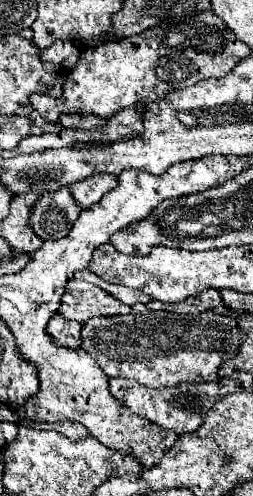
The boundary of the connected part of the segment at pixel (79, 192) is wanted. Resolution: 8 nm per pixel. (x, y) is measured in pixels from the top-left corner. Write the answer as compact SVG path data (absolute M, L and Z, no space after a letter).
M95 175L95 179L85 179L83 183L73 183L69 187L69 191L81 209L89 209L95 203L99 203L107 191L115 189L115 183L117 183L117 179L111 179L111 175Z

